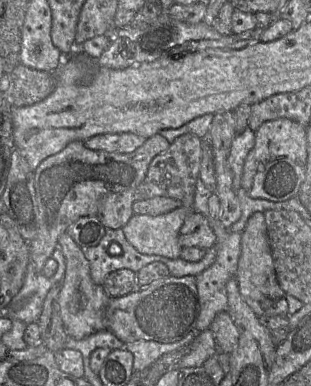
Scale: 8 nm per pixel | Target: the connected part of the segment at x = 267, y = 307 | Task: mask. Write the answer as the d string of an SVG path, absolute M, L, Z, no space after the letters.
M263 212L253 213L242 232L236 279L241 296L257 316L288 315L288 302L277 280Z

